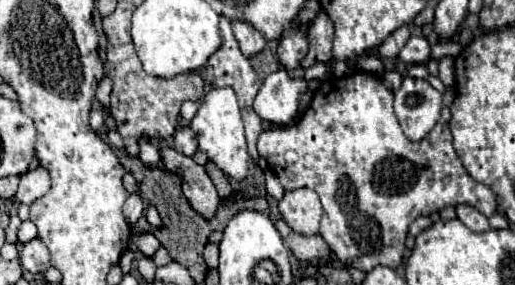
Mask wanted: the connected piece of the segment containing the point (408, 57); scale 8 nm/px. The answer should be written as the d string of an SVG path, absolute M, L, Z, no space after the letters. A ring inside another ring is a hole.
M410 37L398 55L404 63L427 63L430 74L438 75L438 60L430 57L430 43L424 37Z

